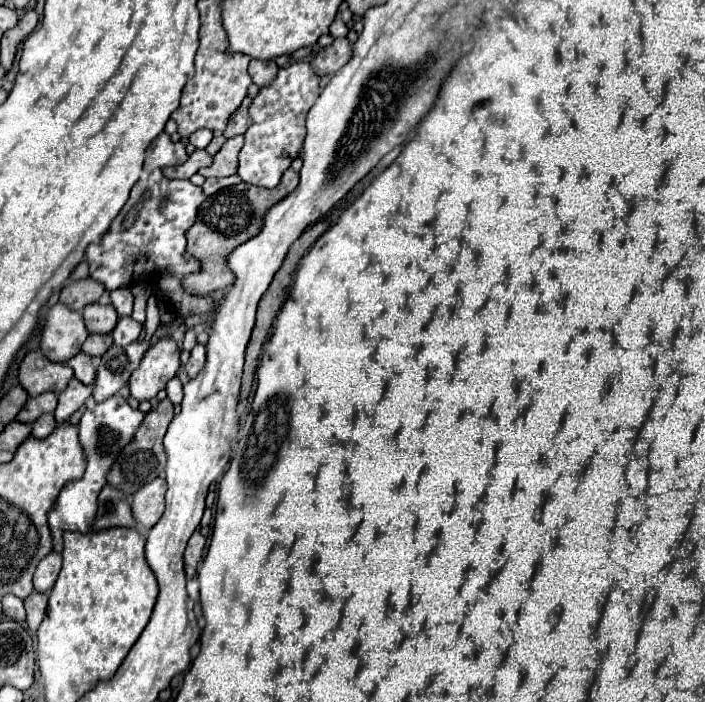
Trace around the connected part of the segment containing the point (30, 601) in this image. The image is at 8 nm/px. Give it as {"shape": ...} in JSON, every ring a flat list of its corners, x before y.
{"shape":[[32,592,30,596,24,598,24,608,26,608,26,624,28,630,36,632,44,614,46,614,46,606,48,606,48,594,44,592]]}

